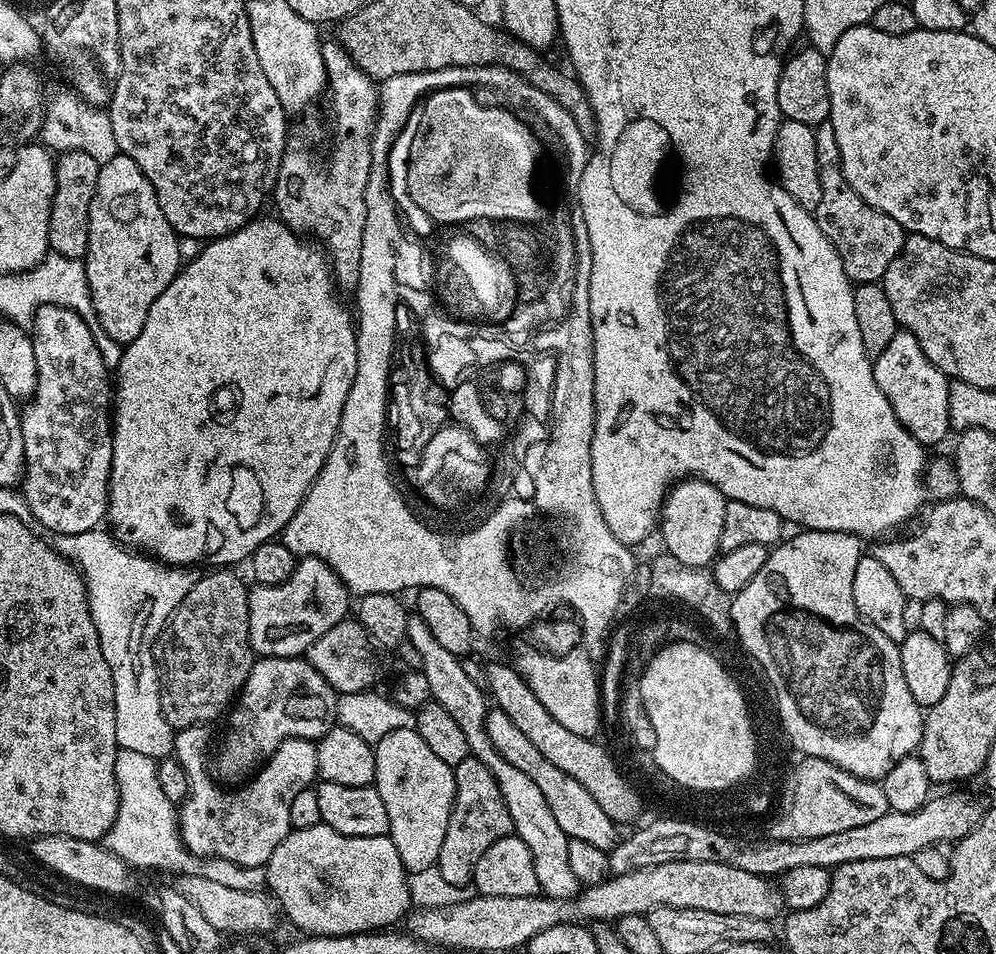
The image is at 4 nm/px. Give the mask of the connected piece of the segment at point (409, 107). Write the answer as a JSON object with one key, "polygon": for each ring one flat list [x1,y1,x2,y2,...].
{"polygon":[[457,68,430,70,429,72,415,72,414,74,398,74,379,85,378,115,375,117,372,133,372,169,370,170,370,178,366,182,366,194,364,195,366,198,366,226,362,230,362,262,358,266,358,282,370,284,370,282,374,282,376,270,390,270,388,268,388,238,402,238,402,220,398,215,395,202,392,201,392,192,388,189,388,151,394,138,398,138,402,126,406,126,410,114,417,111,422,98,427,97,432,92,428,84,437,84,439,89,462,88,463,85,460,80,484,80,484,72,459,72]]}

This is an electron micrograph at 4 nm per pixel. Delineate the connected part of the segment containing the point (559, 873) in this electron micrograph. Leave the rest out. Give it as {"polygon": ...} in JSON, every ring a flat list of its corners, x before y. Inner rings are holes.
{"polygon":[[415,614,409,615,408,618,407,643,414,645,422,653,422,671,429,683,431,699,441,704,446,714,450,714,450,718,458,722,462,734,466,734,469,753,482,761,490,770,490,774,494,774,500,787,500,793,510,810,513,829,526,842,534,858,534,872,538,877,541,891,549,898,573,899,579,893,580,883,570,867,570,840,562,830,562,826,555,821,549,803,542,796,542,791,538,790,538,786,522,770,515,769,510,762,506,762,498,750,492,748,491,738,487,736,487,730,484,728,484,722,490,709,485,689,463,670,464,660,450,654,450,650,441,646,434,639,434,634,430,634,426,622,422,622,422,618]]}

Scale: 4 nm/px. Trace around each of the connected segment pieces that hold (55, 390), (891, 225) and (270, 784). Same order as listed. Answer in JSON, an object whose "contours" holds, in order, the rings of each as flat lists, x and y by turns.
{"contours":[[[57,304,42,306,32,317,30,335,36,359,36,388,20,412,24,443,22,495,30,516,52,534,82,534,101,527,108,514,108,479,112,465,110,409,114,404,114,384,92,337,89,321,78,313]],[[830,122,815,125,818,142,818,174,822,182,822,198,814,209,814,215,822,234,838,250,838,258,842,258,844,273,856,284,874,284,883,281,890,262,902,250,904,228,890,214,882,214,874,206,867,204,852,189,850,182,844,177,842,158,838,154,838,138,834,138,834,126]],[[200,725,181,728,174,736,174,759,186,770,188,779,188,797,178,808,181,838,184,840,185,847,201,858,220,857,228,859,232,863,238,863,242,867,263,867,273,856,275,847,288,836,292,829,290,807,294,802,295,795,299,791,311,787,319,775,316,744,306,739,287,739,275,749,259,769,259,771,261,770,260,774,245,788,222,790,218,785,212,784,212,778,207,768,207,756,210,748,209,731,211,729,207,725]]]}

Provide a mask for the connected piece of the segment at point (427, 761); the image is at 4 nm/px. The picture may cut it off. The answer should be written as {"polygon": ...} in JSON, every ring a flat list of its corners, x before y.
{"polygon":[[415,727,394,730,374,745,376,749,376,783,374,787,386,802,386,814,390,817,388,835,402,858,409,873,436,867,436,859,442,850,442,838,446,838,446,826,450,822,452,804,456,800,456,774,453,765,442,762,426,742,417,734]]}

